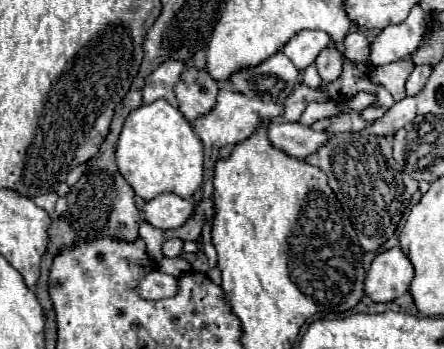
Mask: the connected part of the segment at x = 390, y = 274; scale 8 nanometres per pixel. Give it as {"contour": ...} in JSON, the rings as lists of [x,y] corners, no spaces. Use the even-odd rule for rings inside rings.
{"contour":[[[400,247],[380,253],[368,271],[364,291],[376,303],[388,303],[408,293],[414,279],[414,265]]]}

